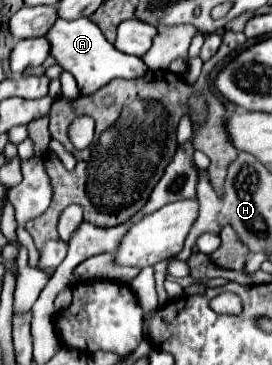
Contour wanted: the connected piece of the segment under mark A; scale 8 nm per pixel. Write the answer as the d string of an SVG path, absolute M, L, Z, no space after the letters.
M88 17L77 18L77 20L57 20L47 32L47 40L51 44L51 56L57 60L57 64L71 72L77 80L77 86L83 94L93 94L97 88L107 84L113 78L141 78L147 72L147 66L141 58L121 54L115 50L115 46L107 42L98 26L95 26Z

